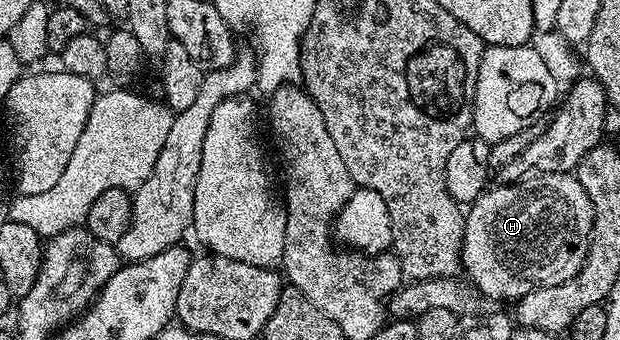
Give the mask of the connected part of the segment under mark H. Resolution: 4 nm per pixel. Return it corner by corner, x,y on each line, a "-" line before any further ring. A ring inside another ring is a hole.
564,171
537,173
524,181
501,185
498,191
486,189
472,203
473,208
468,208
465,216
461,265
464,274
469,274
468,282
486,299
516,301
537,287
563,285
571,281
571,277
575,277
585,264
593,233
593,212
584,189
572,174

